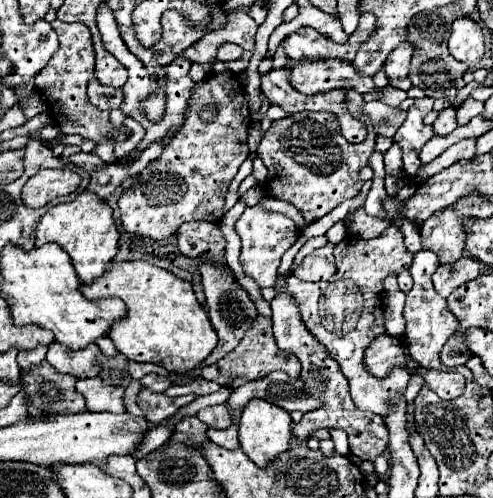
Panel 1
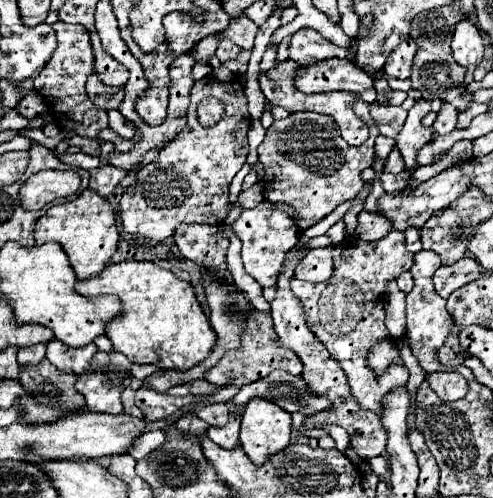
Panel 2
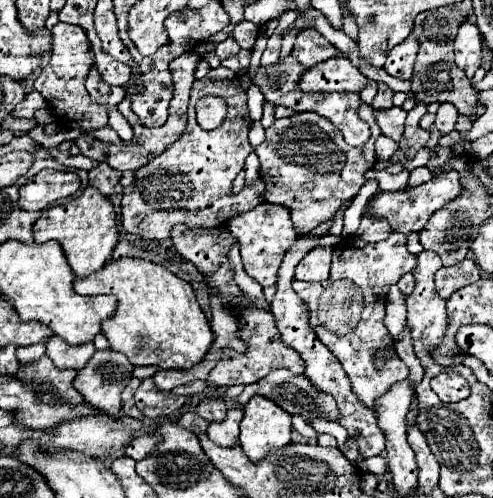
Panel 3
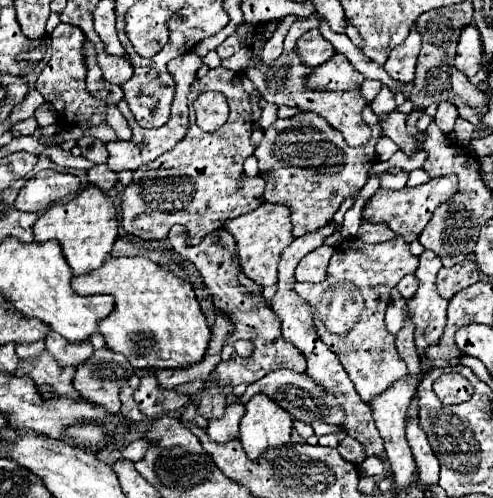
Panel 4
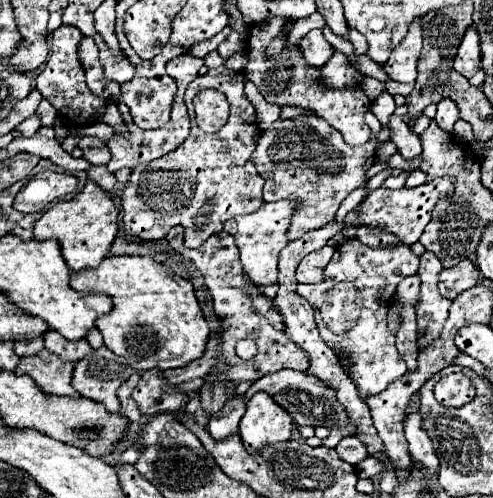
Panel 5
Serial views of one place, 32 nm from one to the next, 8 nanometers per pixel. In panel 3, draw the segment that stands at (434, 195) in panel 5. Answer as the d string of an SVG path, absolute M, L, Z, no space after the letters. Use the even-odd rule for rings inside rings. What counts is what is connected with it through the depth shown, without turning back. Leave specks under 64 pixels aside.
M458 172L440 174L440 176L434 176L430 182L420 184L416 188L404 188L400 192L380 192L380 194L376 194L372 198L372 204L366 210L366 214L370 214L376 220L386 218L394 232L402 232L402 234L408 236L410 232L420 232L426 226L426 222L430 220L432 212L436 212L438 208L442 208L444 204L454 200L454 196L458 196L460 188L462 186L460 186Z

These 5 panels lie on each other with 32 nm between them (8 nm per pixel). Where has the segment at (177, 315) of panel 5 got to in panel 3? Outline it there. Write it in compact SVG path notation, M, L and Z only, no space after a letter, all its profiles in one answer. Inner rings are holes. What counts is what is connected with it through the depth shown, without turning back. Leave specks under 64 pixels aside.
M142 258L108 260L98 272L74 278L74 290L82 296L114 294L118 298L116 312L102 322L102 334L112 350L122 352L134 366L156 368L192 368L200 362L214 336L210 324L200 310L190 282L180 280L160 264Z

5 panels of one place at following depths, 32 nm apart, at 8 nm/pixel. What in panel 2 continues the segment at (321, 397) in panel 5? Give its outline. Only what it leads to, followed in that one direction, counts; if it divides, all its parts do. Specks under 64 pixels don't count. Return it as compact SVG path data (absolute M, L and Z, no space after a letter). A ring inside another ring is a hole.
M274 370L266 378L246 384L232 402L236 406L244 406L256 396L278 404L290 414L302 412L304 416L314 416L316 412L332 408L332 402L326 396L312 392L302 376L292 376L286 370Z

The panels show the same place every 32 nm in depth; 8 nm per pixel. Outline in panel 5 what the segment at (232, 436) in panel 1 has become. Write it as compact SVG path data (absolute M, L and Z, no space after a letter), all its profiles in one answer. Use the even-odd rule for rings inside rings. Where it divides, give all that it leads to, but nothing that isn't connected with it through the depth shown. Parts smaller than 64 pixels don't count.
M234 394L219 415L210 417L208 422L208 432L212 434L214 440L222 440L230 434L236 434L242 416L246 412L246 398L242 394Z

